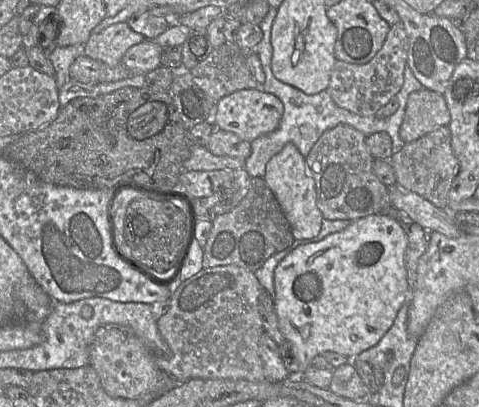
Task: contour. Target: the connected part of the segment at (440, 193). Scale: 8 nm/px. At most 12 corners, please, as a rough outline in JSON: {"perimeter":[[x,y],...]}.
{"perimeter":[[449,125],[392,154],[396,184],[440,209],[459,171]]}

